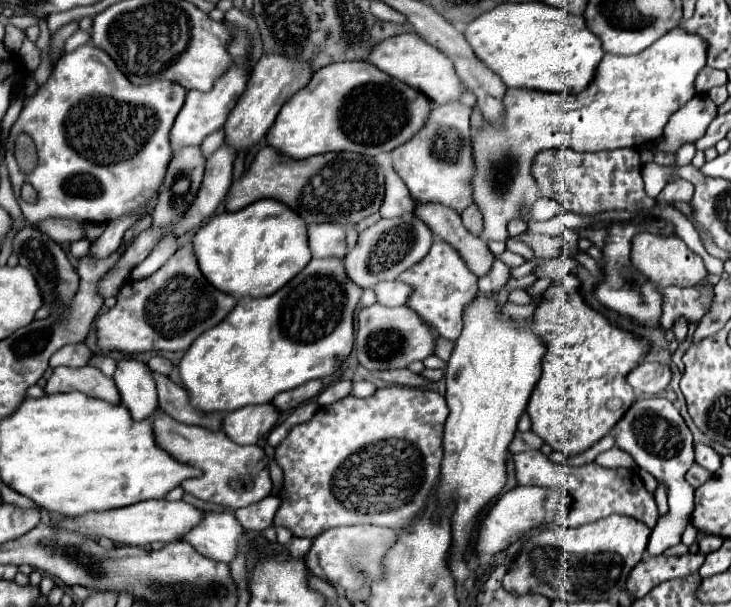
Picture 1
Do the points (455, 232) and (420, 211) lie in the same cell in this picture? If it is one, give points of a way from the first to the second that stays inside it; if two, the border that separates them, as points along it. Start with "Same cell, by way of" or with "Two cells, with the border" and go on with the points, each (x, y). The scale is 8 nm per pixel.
Same cell, by way of (438, 219)

